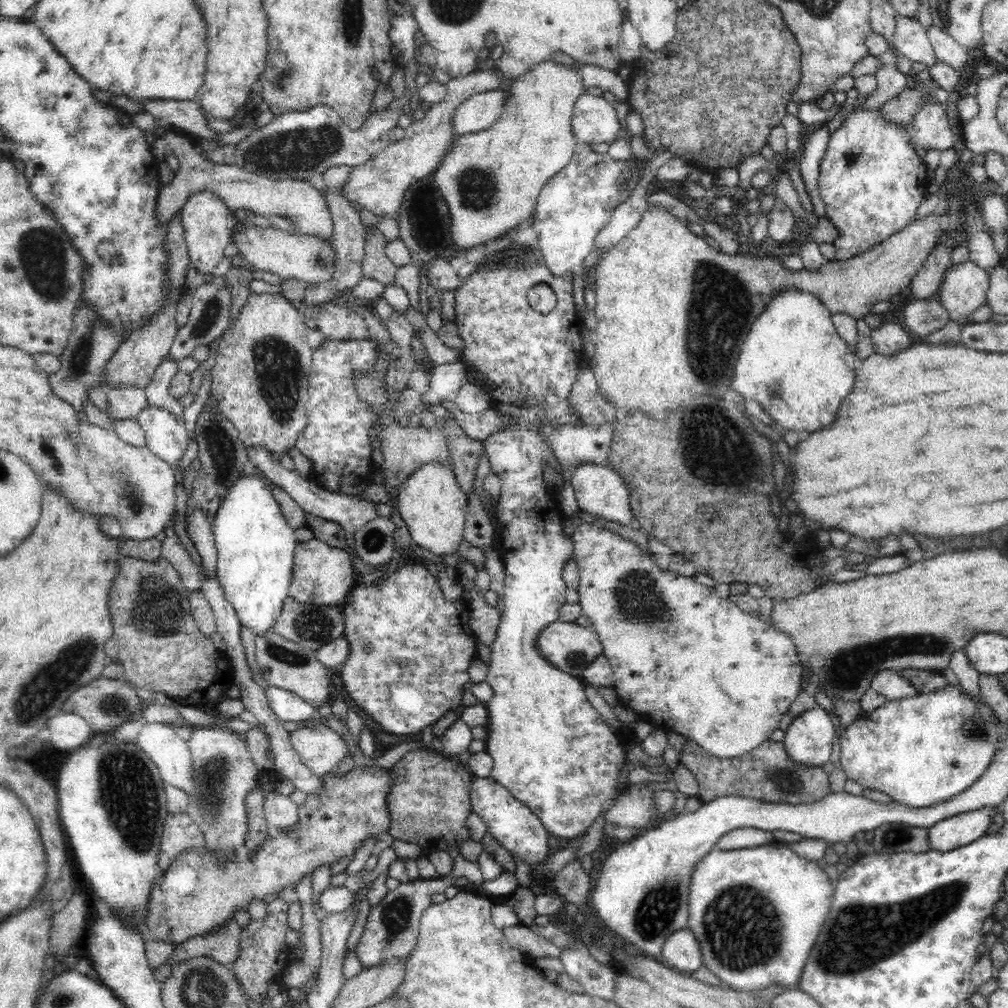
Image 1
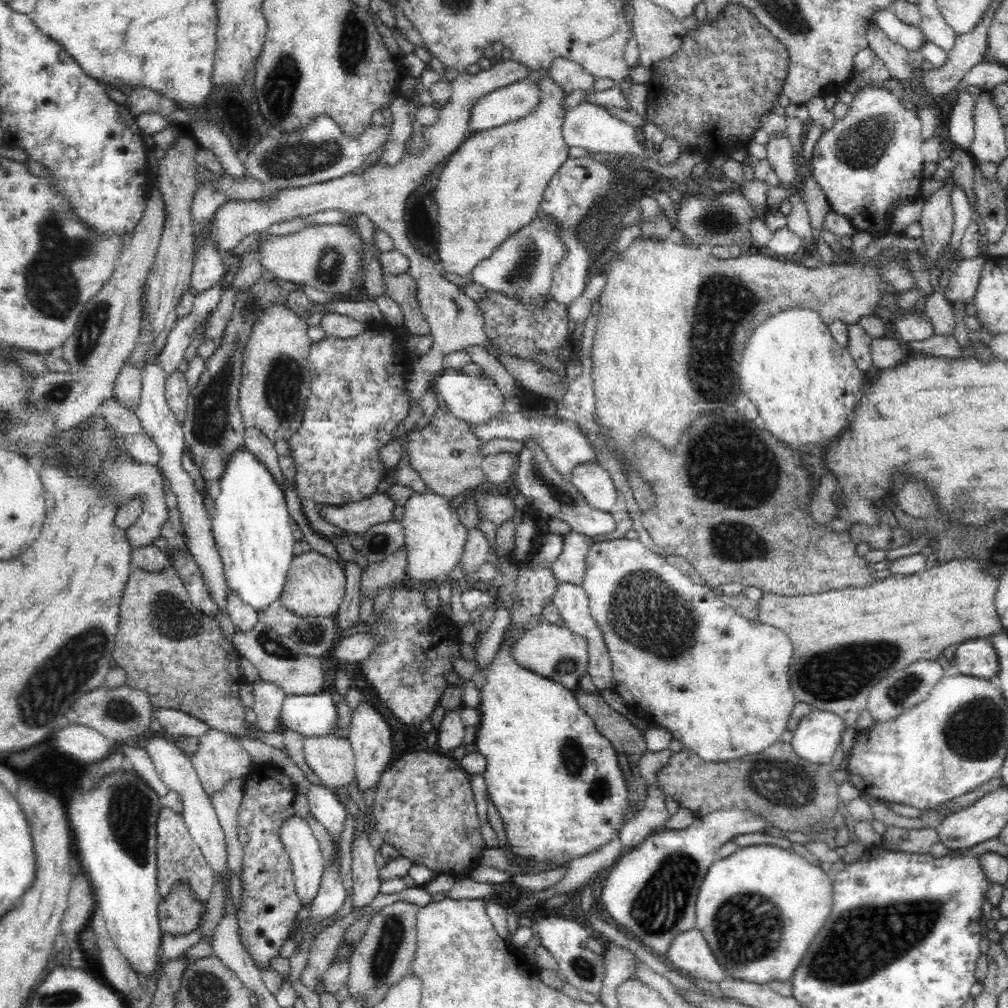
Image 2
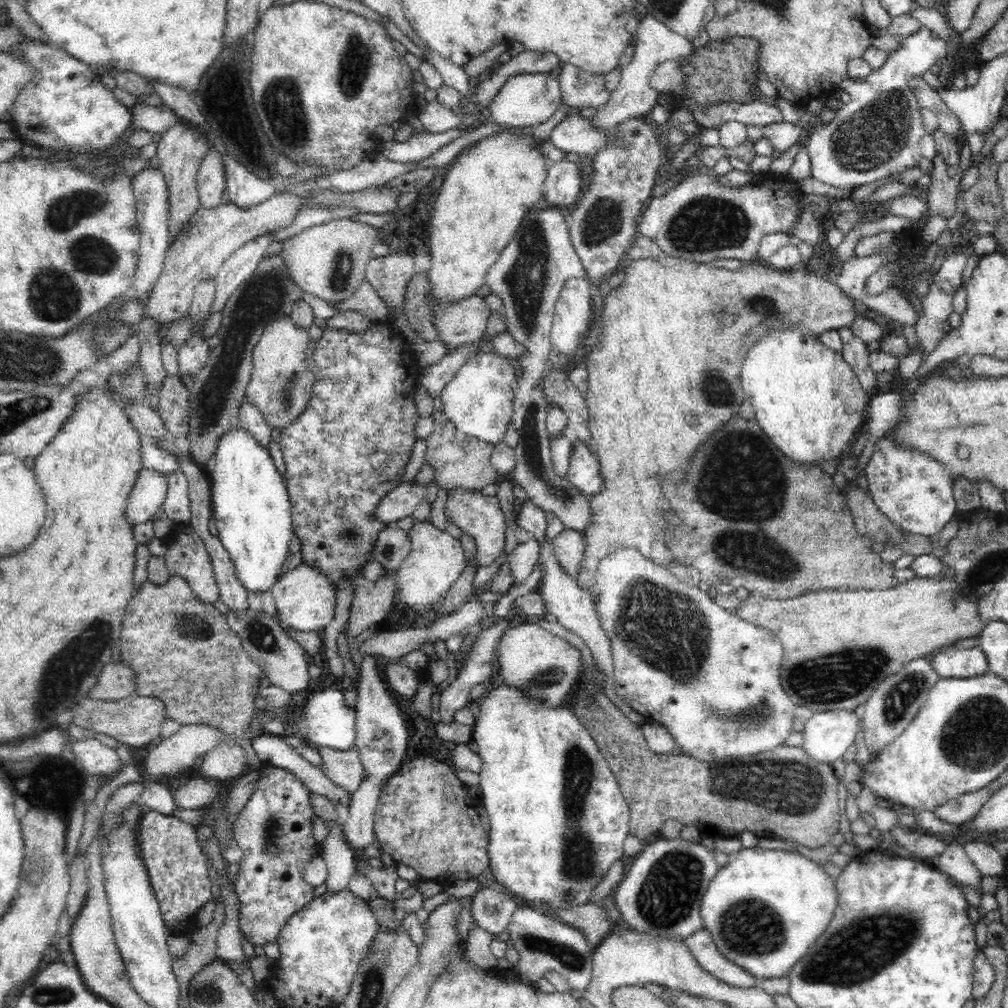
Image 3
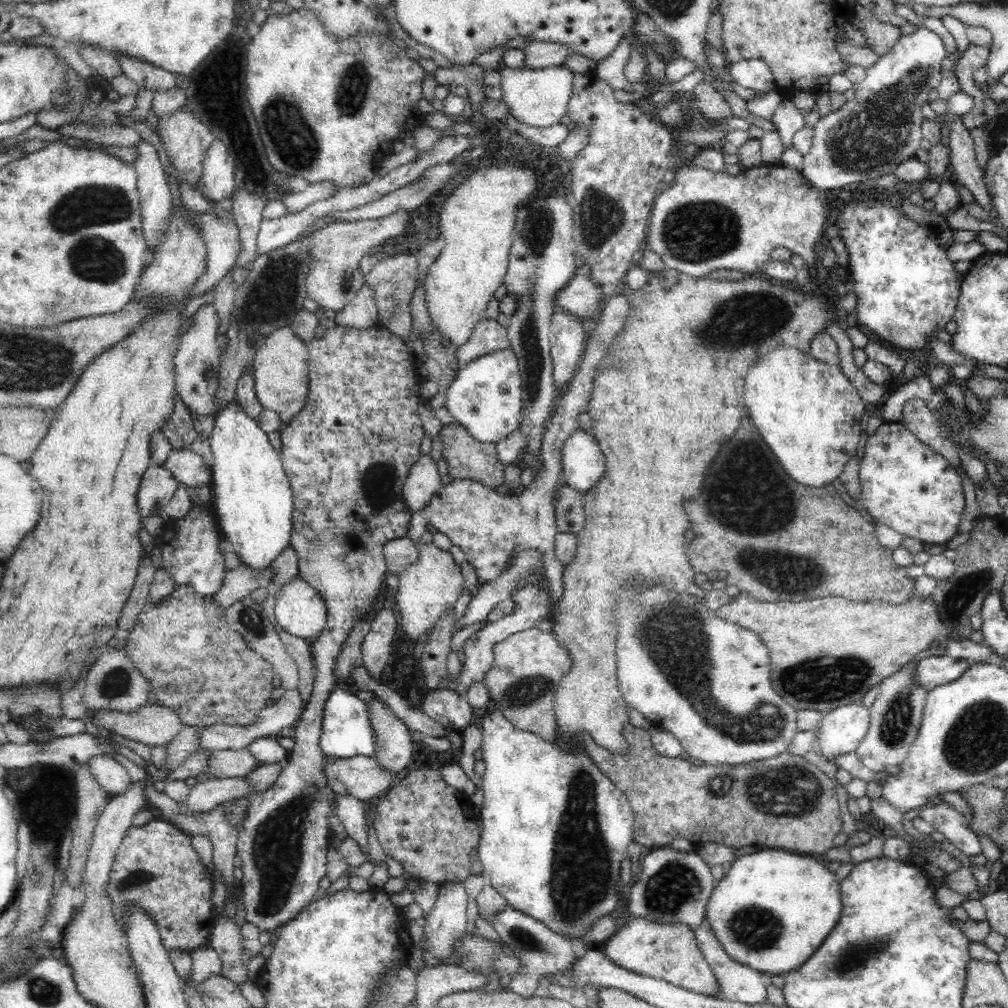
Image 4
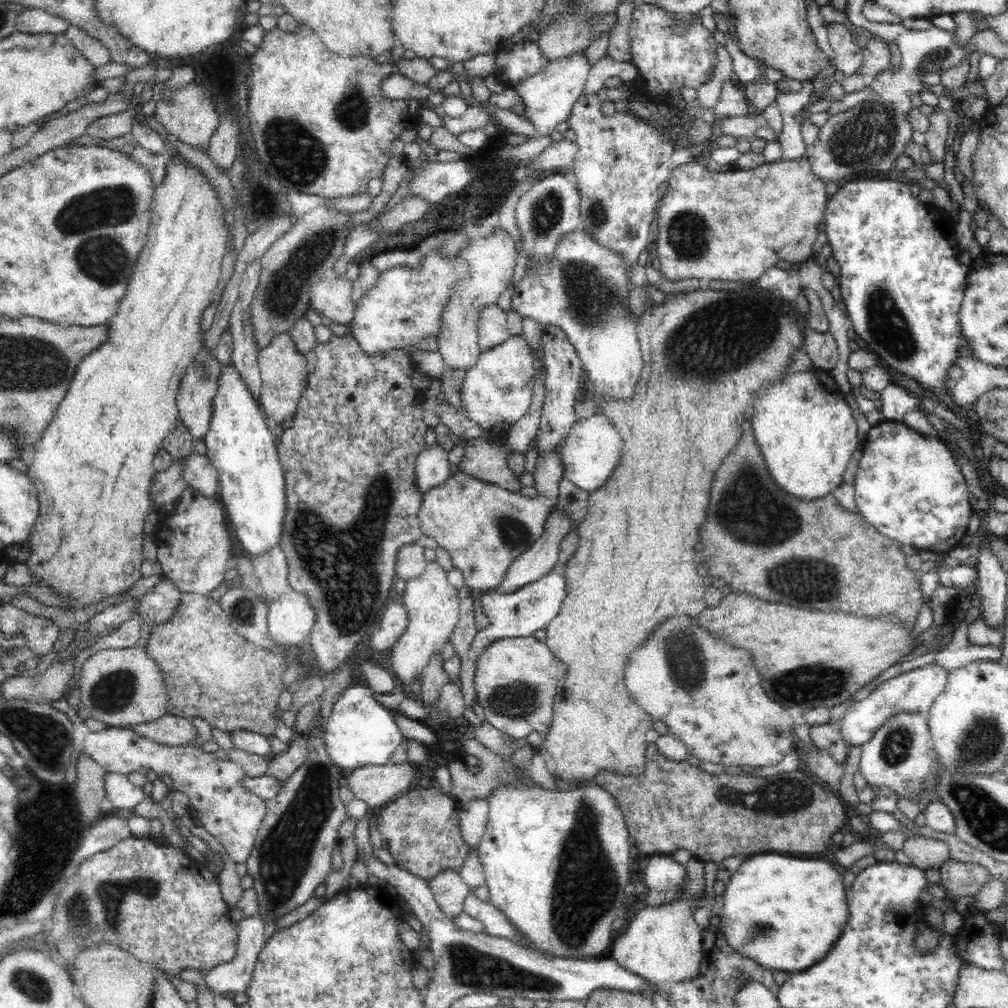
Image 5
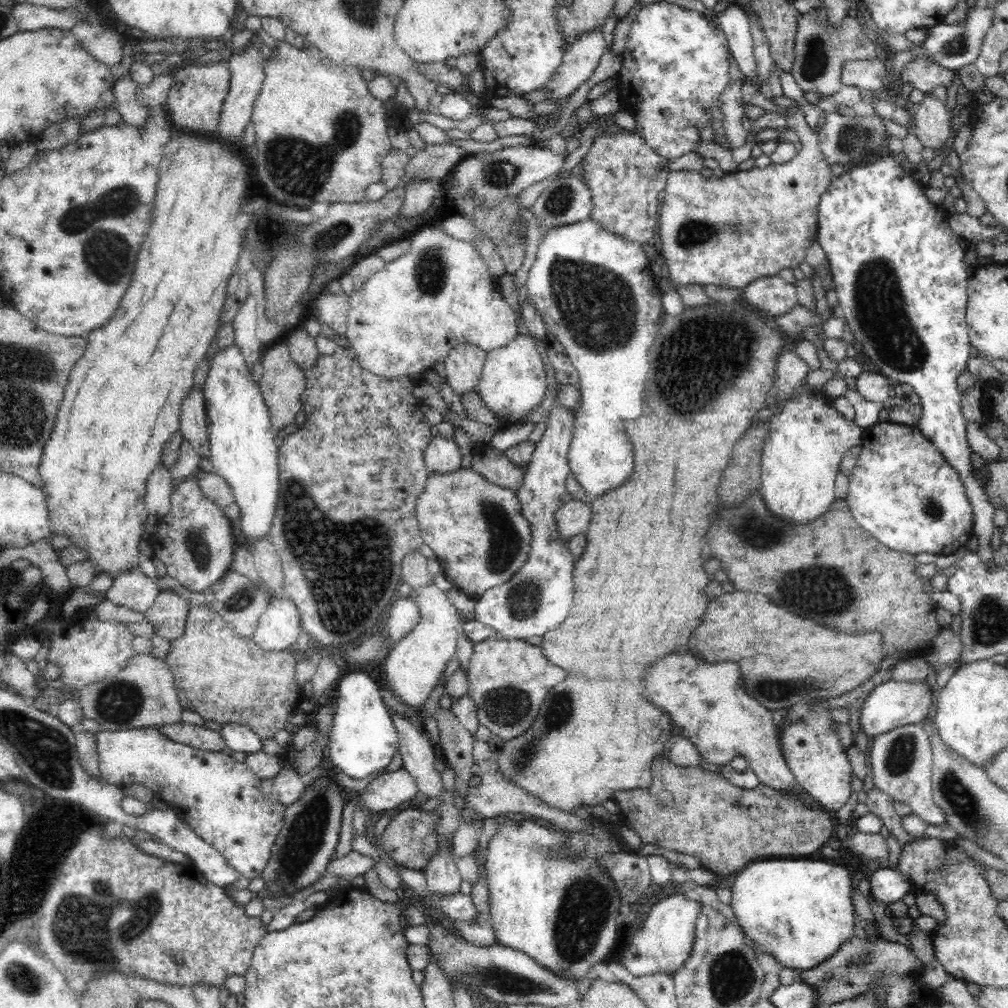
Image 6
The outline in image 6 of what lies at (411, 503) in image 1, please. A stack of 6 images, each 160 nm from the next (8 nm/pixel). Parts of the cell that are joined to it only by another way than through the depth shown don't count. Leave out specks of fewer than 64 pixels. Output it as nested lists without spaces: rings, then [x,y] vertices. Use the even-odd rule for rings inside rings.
[[[433,582],[413,590],[412,599],[419,608],[419,622],[389,651],[383,669],[388,688],[402,703],[416,710],[429,702],[448,662],[455,657],[457,638],[462,634],[462,620],[446,593]]]

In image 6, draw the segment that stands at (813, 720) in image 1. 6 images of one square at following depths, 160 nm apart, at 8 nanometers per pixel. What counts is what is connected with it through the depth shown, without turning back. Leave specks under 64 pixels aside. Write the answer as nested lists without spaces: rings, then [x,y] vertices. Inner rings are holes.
[[[894,679],[876,687],[865,699],[861,709],[860,723],[868,736],[878,736],[909,724],[922,723],[928,714],[932,694],[926,683],[896,682]]]

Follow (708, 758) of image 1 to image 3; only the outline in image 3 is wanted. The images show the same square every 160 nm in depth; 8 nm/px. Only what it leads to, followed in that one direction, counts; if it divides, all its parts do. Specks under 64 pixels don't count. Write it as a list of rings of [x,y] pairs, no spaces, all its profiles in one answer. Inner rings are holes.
[[[598,695],[593,707],[578,701],[572,711],[606,759],[631,810],[629,834],[639,841],[661,834],[665,822],[672,819],[682,825],[694,826],[702,836],[730,838],[748,831],[758,839],[783,839],[789,844],[812,848],[812,851],[830,843],[832,836],[839,832],[839,781],[831,765],[812,760],[803,748],[782,745],[757,755],[704,762],[685,753],[656,754],[650,750],[641,725],[626,718],[606,695]]]

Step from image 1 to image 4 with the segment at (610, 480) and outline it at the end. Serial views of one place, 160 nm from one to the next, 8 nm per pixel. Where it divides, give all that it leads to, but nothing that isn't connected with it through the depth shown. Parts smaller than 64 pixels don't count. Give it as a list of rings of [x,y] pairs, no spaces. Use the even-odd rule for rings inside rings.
[[[578,428],[563,445],[562,468],[565,481],[582,493],[599,483],[606,459],[593,431]]]

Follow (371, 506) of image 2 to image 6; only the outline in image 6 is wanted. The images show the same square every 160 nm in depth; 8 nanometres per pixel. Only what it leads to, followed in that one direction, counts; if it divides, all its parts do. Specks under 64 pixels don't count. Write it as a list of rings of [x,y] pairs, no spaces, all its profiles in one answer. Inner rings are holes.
[[[440,436],[428,444],[424,453],[424,462],[430,473],[448,474],[463,467],[462,456],[454,440]]]

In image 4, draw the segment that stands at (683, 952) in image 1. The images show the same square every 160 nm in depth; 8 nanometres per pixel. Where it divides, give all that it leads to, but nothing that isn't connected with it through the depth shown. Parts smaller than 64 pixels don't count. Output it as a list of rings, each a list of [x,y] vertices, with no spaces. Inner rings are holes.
[[[706,912],[703,917],[703,922],[695,931],[695,937],[699,949],[702,951],[704,958],[708,961],[710,968],[714,971],[718,983],[720,983],[723,998],[729,1002],[738,1002],[748,1005],[768,1003],[768,992],[766,984],[764,984],[763,978],[761,977],[761,972],[731,958],[712,931],[712,926],[710,925],[710,921],[708,921],[708,917],[706,917]]]

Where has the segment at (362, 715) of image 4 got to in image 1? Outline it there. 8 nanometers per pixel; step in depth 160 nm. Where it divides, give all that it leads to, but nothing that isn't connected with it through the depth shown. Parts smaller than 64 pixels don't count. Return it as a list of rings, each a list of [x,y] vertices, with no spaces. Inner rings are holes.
[[[276,687],[265,690],[267,701],[275,715],[284,722],[302,722],[315,718],[320,706],[312,706],[293,692]]]

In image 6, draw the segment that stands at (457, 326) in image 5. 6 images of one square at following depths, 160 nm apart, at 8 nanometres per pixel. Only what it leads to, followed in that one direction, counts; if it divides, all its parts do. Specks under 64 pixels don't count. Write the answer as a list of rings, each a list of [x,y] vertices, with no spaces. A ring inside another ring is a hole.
[[[462,343],[445,358],[447,386],[457,397],[468,392],[478,394],[487,352],[474,345]]]

